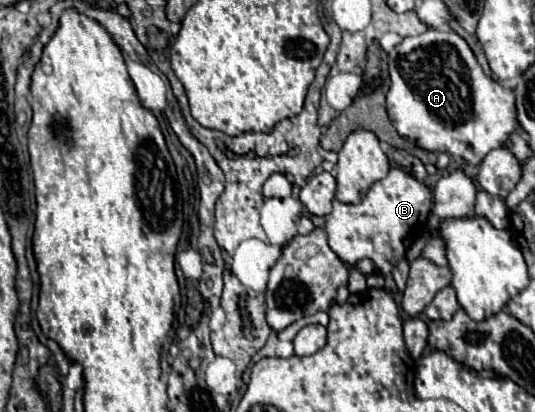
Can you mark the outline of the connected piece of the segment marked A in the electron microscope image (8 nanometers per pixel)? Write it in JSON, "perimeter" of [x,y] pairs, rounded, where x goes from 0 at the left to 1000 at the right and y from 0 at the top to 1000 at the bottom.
{"perimeter":[[[802,68],[783,87],[753,92],[753,102],[727,131],[727,180],[731,214],[723,223],[723,277],[746,330],[794,364],[836,369],[869,383],[877,398],[895,398],[921,359],[948,354],[951,325],[966,316],[963,228],[903,180],[880,117],[850,78]]]}

